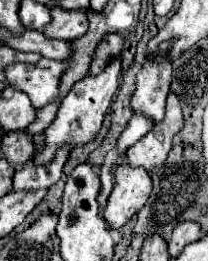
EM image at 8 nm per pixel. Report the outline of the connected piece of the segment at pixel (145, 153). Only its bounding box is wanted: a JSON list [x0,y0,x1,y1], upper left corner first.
[127,93,183,171]

